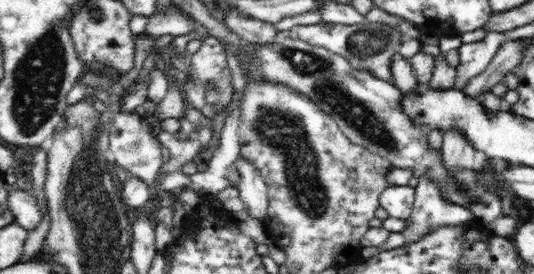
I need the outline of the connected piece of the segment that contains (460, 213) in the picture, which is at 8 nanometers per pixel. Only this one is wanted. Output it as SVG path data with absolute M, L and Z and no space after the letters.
M428 176L418 179L408 227L402 232L405 243L414 243L439 228L462 226L474 219L470 208L446 203Z

